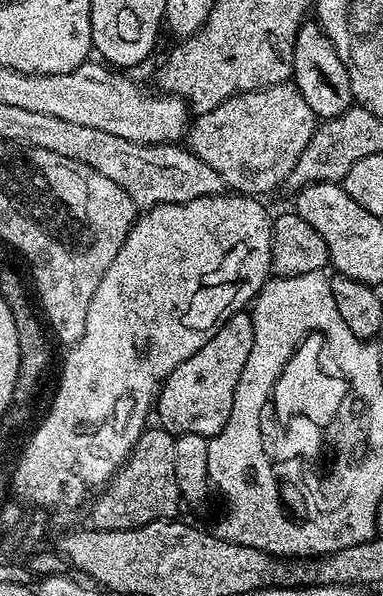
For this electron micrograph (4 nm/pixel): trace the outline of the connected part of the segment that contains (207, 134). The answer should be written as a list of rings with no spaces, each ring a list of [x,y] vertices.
[[[290,83],[268,85],[265,89],[255,89],[253,93],[238,93],[219,103],[215,109],[199,112],[197,116],[188,129],[190,152],[212,167],[216,175],[220,175],[227,190],[238,195],[263,195],[269,189],[276,188],[281,181],[283,184],[316,128],[314,112]]]

